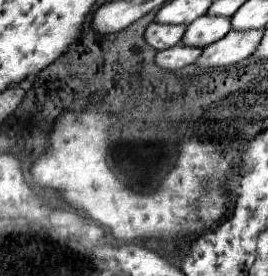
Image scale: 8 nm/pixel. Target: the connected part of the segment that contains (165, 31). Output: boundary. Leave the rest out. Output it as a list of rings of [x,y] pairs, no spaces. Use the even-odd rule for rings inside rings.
[[[153,22],[145,28],[145,42],[155,50],[171,48],[181,42],[183,32],[185,32],[185,26],[161,26]]]

